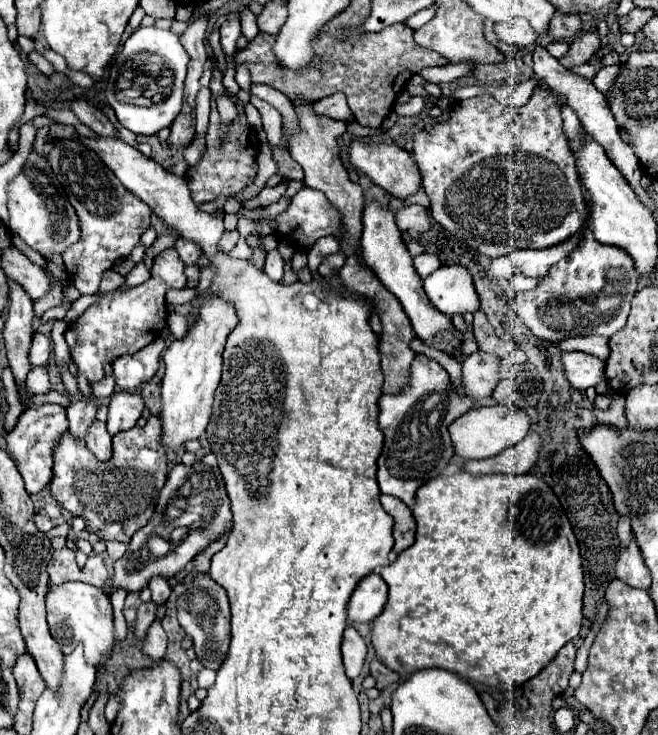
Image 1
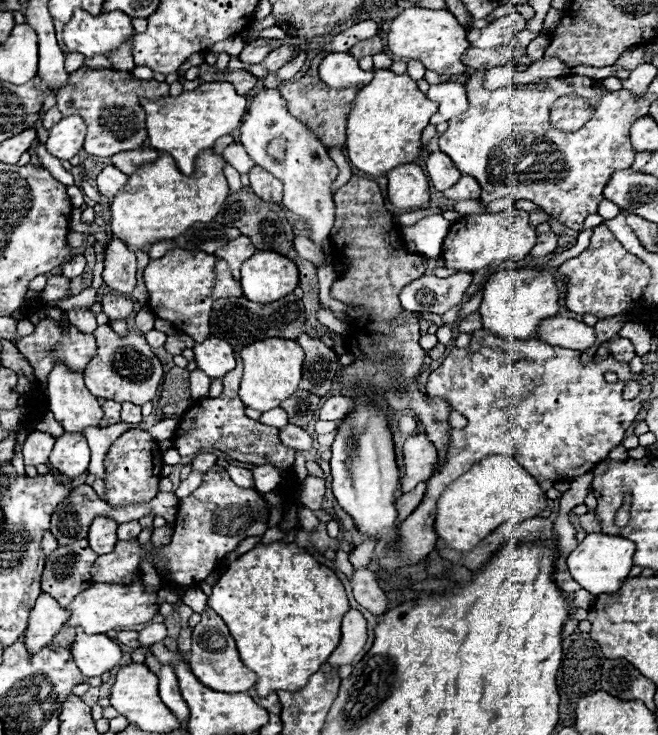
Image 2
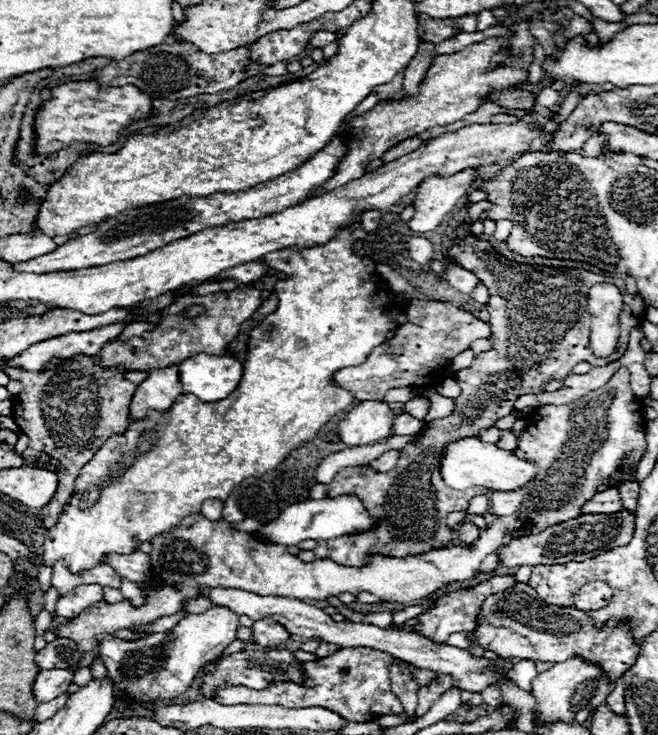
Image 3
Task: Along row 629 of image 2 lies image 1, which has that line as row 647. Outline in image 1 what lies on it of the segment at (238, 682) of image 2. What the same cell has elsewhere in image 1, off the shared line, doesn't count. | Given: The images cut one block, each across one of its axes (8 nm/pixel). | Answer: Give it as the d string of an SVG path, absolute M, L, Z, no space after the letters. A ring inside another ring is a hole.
M194 572L194 582L188 586L186 594L178 598L178 620L186 634L194 640L194 650L198 660L208 666L218 670L222 660L226 658L228 644L230 644L230 608L228 608L228 598L226 590L218 586L208 574Z

